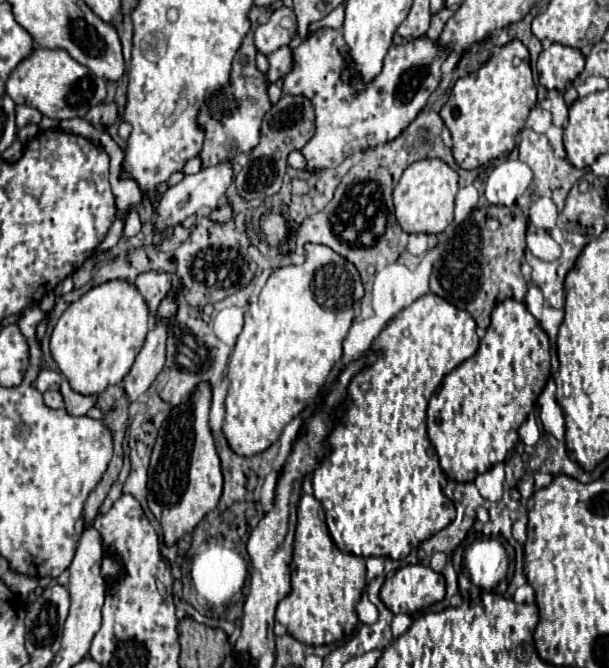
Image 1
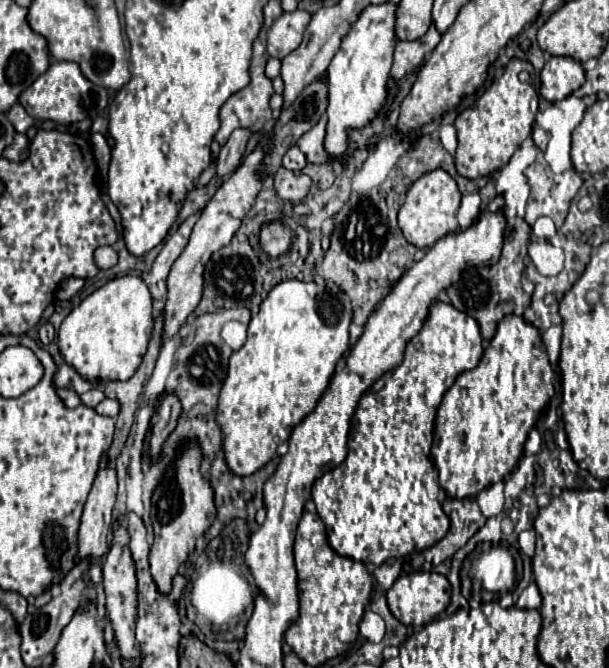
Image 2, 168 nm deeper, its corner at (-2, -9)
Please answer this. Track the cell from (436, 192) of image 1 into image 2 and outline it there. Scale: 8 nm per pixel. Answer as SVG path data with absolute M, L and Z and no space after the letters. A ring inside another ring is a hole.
M435 169L435 171L425 173L423 177L419 177L411 185L411 189L405 197L405 203L399 209L399 227L405 235L405 239L419 249L429 249L439 237L445 237L447 233L457 231L459 229L457 209L459 209L460 202L459 187L447 171Z

